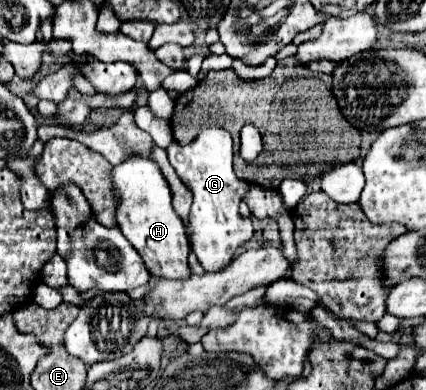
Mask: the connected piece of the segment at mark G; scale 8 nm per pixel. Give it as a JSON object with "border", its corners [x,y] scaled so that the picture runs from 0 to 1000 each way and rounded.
{"border":[[[474,331],[460,362],[441,372],[399,367],[390,377],[399,423],[413,433],[427,469],[451,490],[455,521],[441,556],[441,618],[479,695],[516,695],[531,685],[563,628],[592,613],[592,567],[559,541],[563,515],[592,485],[592,469],[559,459],[545,433],[545,351],[531,331]]]}

